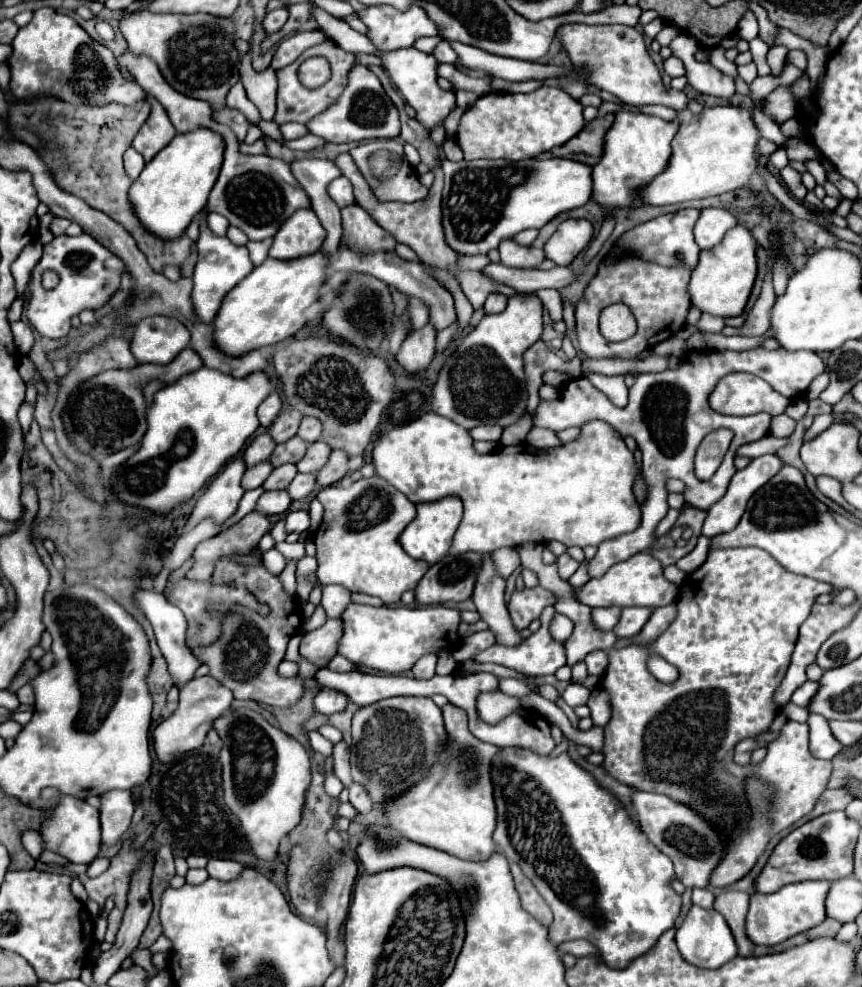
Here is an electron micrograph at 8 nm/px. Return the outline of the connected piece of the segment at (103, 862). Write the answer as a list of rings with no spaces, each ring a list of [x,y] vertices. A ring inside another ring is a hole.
[[[106,857],[96,858],[88,867],[87,876],[95,878],[106,871],[110,865],[110,859]]]

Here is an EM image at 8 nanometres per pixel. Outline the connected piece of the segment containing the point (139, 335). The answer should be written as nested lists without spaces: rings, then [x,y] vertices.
[[[150,316],[136,324],[130,352],[136,364],[172,362],[190,344],[190,332],[174,318]]]

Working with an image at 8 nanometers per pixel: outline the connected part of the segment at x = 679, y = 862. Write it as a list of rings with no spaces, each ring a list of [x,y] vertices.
[[[634,792],[632,806],[646,838],[674,862],[676,878],[686,888],[690,884],[694,884],[694,888],[706,888],[708,876],[722,856],[722,842],[718,832],[710,824],[704,824],[704,820],[698,818],[698,814],[692,812],[688,806],[674,804],[668,796],[662,794]]]

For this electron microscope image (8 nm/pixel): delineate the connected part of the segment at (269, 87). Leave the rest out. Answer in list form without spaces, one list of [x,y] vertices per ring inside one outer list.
[[[246,54],[242,60],[242,66],[240,66],[240,76],[242,76],[242,84],[246,88],[246,94],[260,110],[262,120],[272,120],[276,114],[278,89],[276,71],[269,66],[261,72],[256,72],[250,66],[250,56]]]

